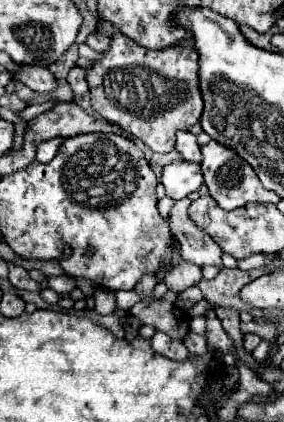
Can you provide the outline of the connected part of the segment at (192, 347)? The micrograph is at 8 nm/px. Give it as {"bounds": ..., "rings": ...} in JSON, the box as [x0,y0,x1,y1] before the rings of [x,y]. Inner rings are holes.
{"bounds":[184,331,206,355],"rings":[[[192,331],[186,335],[184,345],[186,345],[186,349],[192,355],[200,355],[200,353],[206,351],[206,339],[204,339],[204,335],[198,335],[198,333],[192,333]]]}

